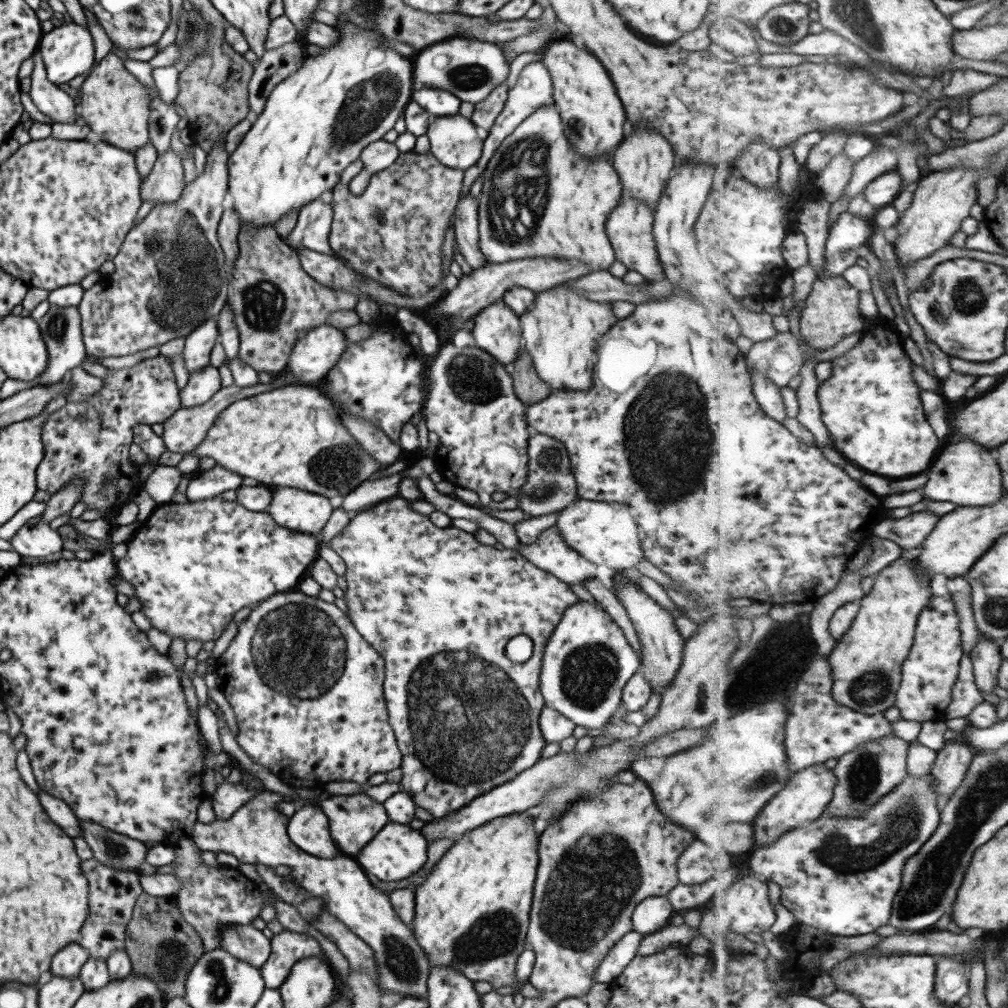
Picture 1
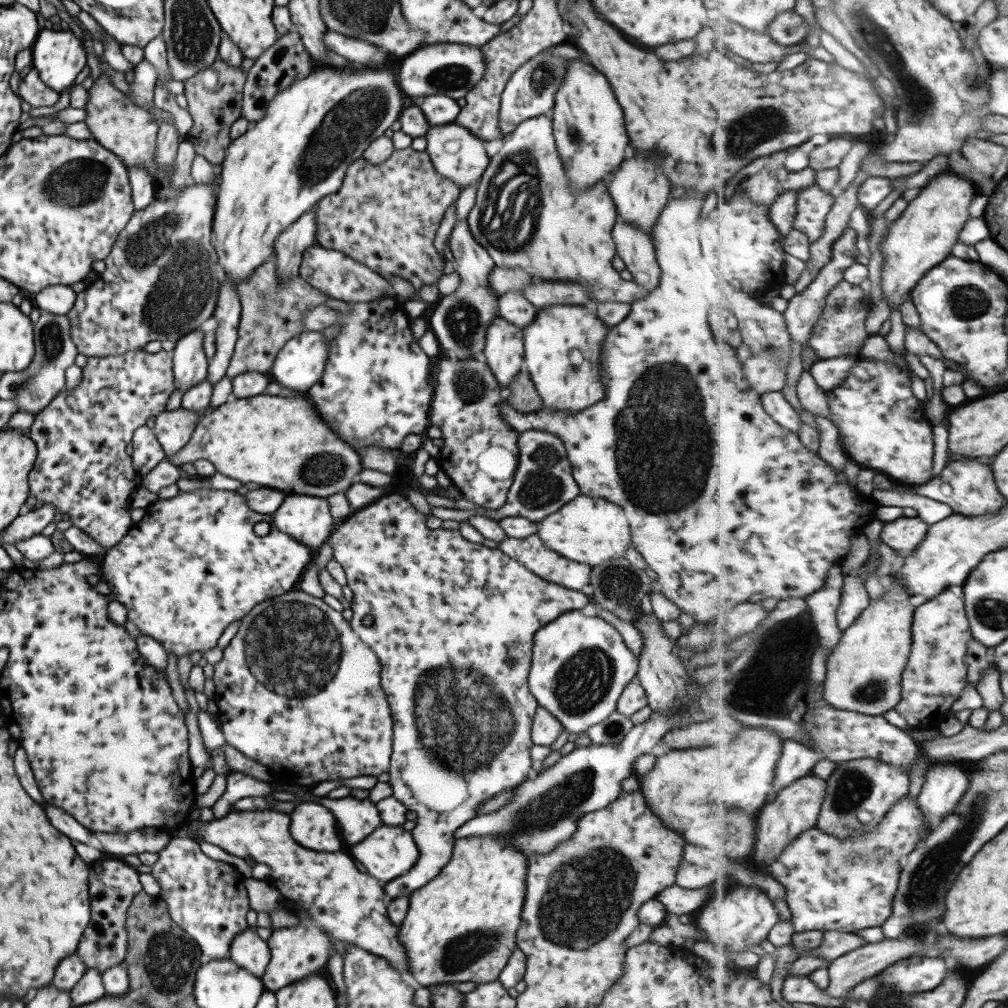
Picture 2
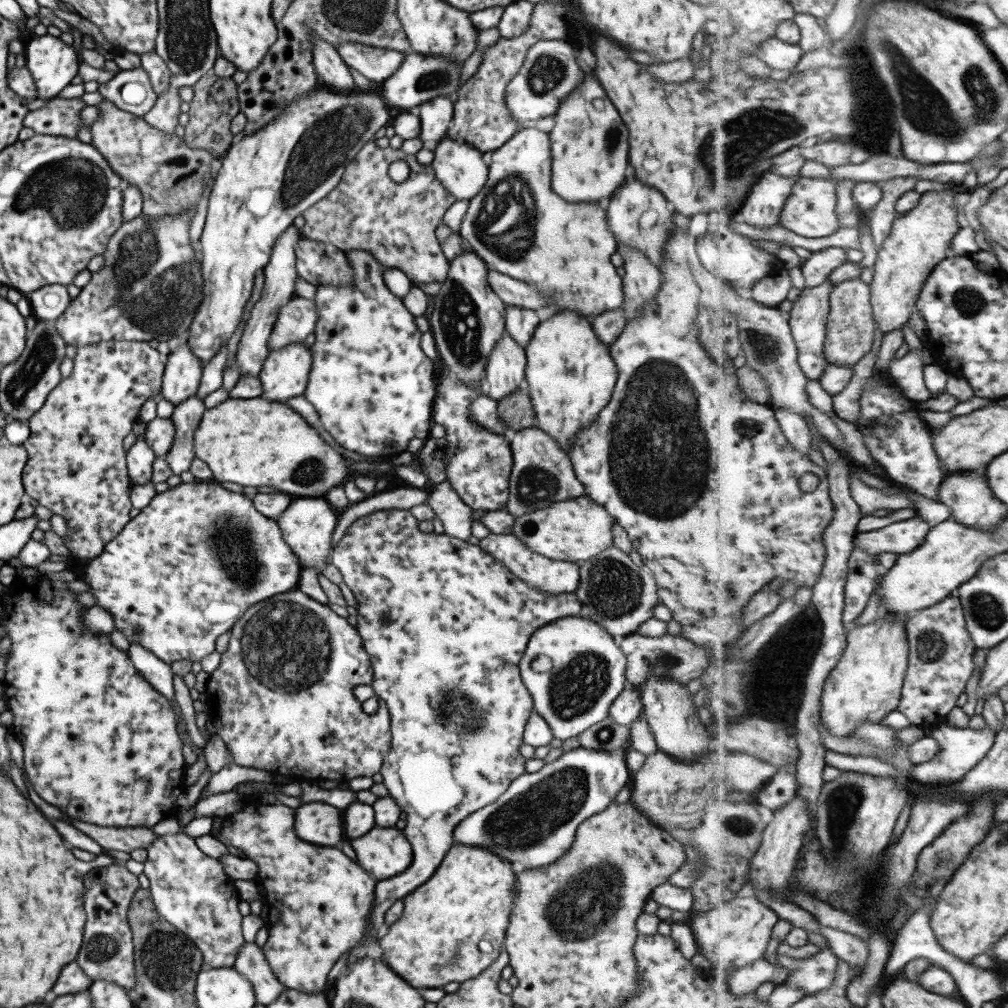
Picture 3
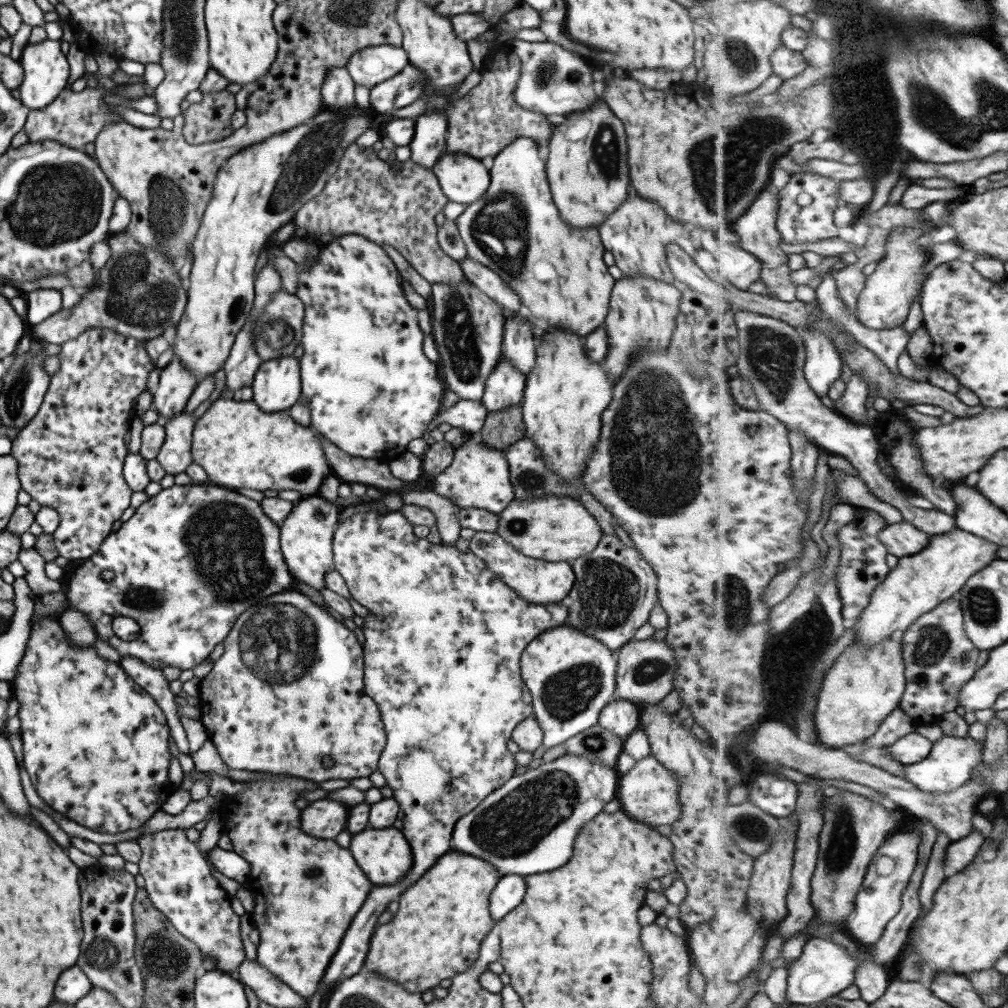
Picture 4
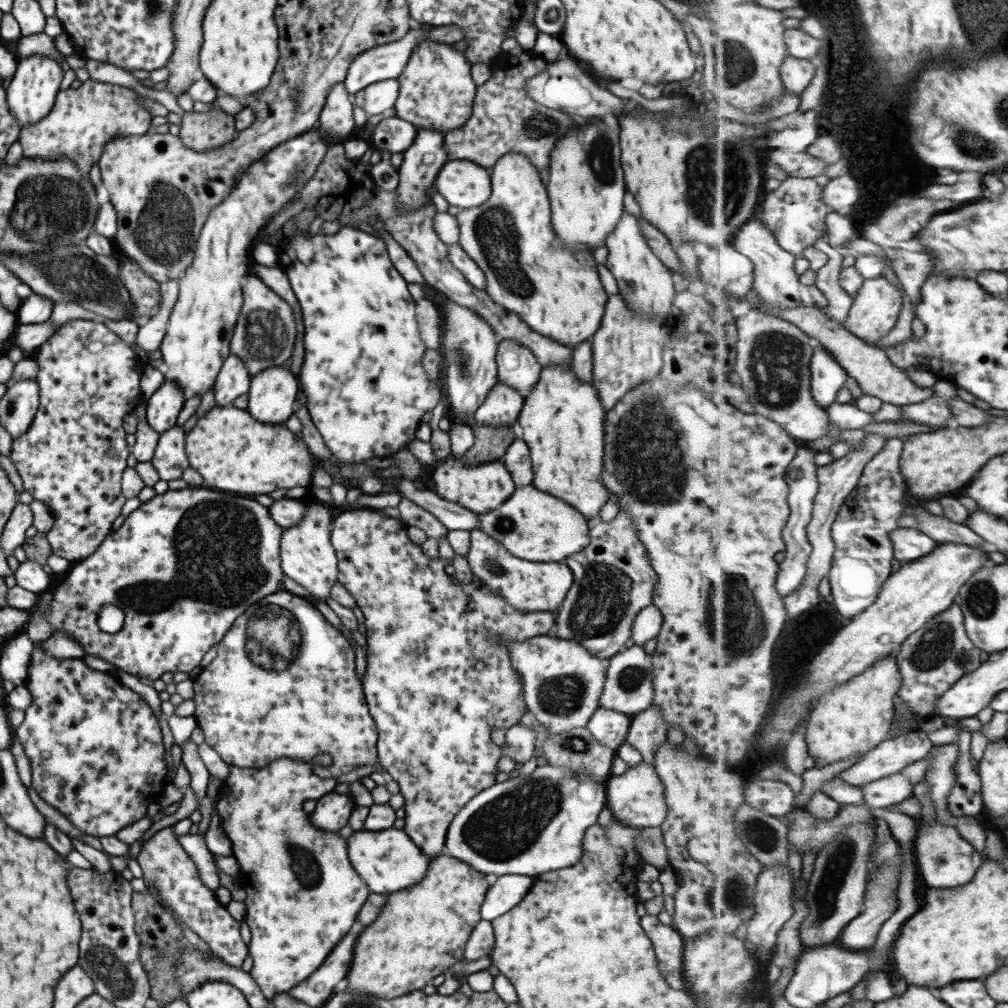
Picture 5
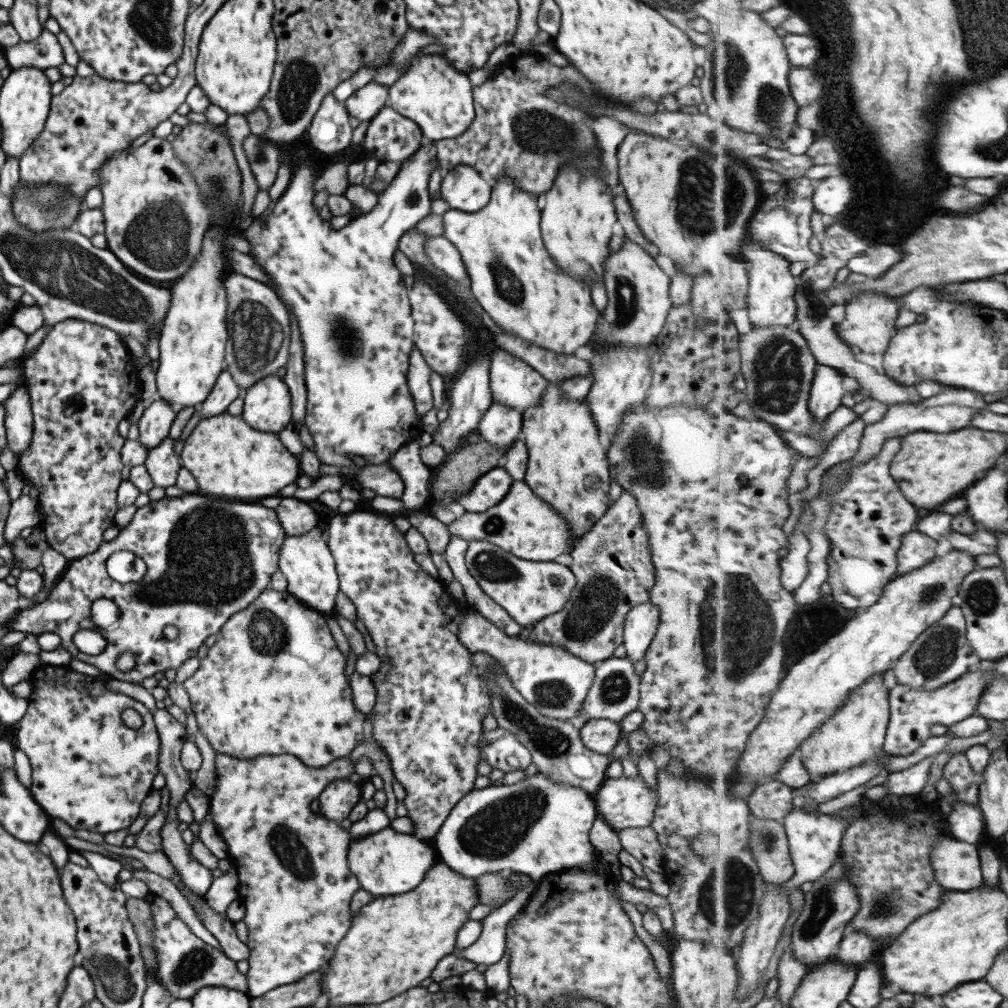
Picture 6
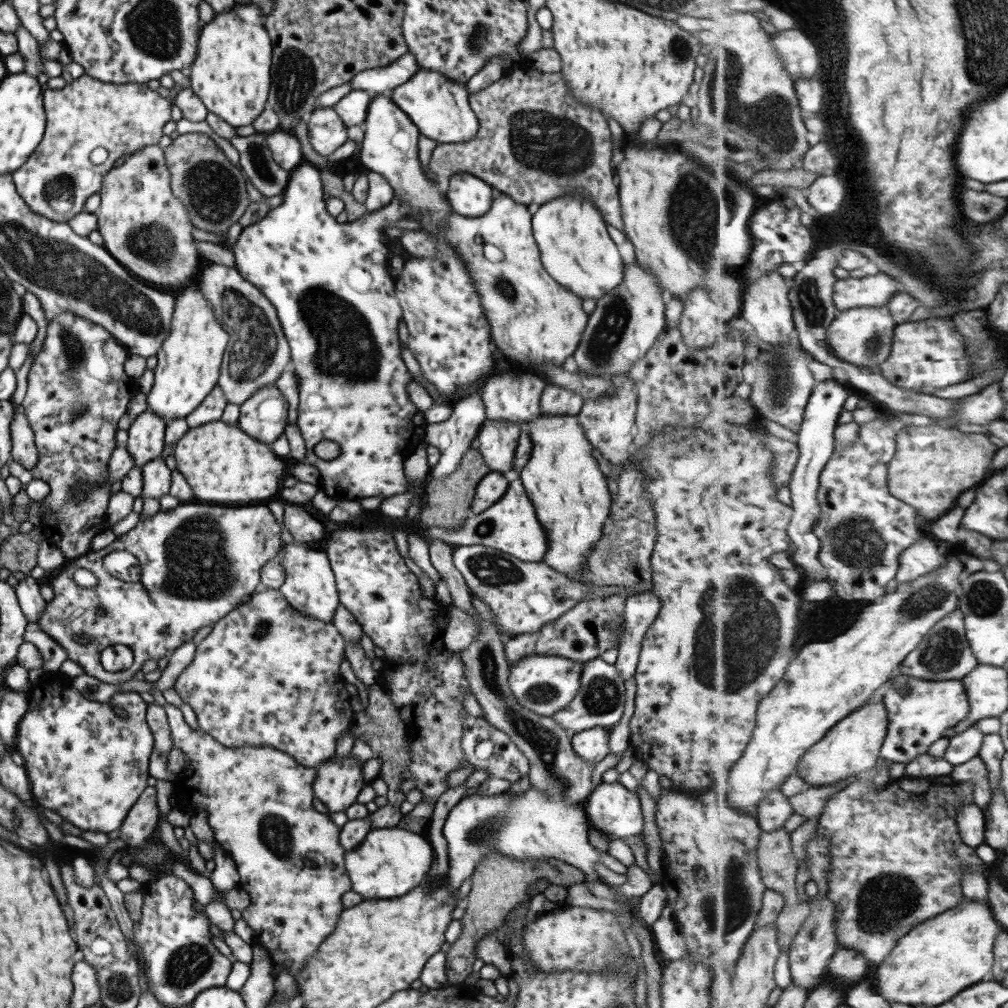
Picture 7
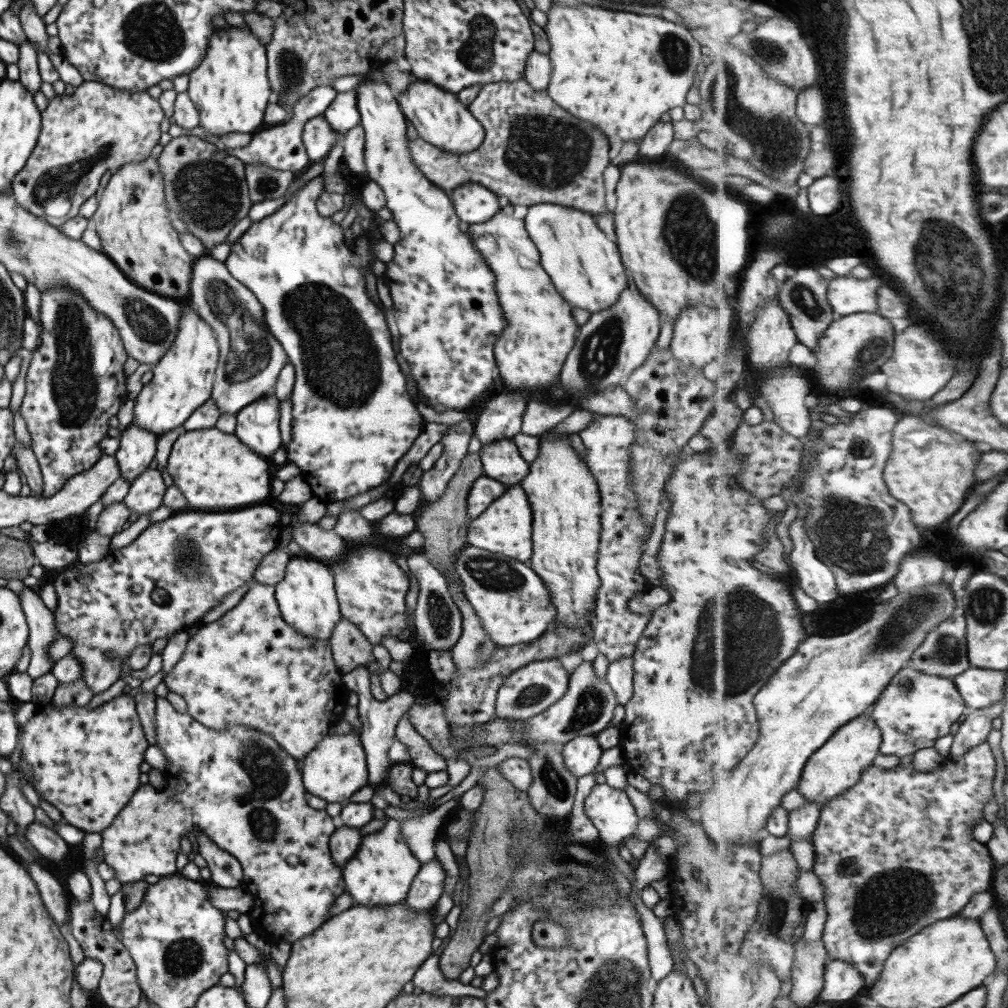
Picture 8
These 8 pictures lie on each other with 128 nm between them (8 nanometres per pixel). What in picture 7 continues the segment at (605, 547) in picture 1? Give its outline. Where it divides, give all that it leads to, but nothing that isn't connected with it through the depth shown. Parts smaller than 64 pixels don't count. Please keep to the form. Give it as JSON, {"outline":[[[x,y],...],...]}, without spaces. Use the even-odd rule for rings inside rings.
{"outline":[[[519,479],[509,482],[503,496],[489,508],[479,512],[479,514],[471,514],[467,517],[463,526],[459,526],[455,530],[428,527],[422,529],[418,535],[424,540],[429,538],[441,540],[441,542],[449,543],[451,546],[481,544],[481,546],[495,548],[495,550],[507,553],[523,562],[537,562],[543,559],[543,553],[547,551],[547,536],[545,536],[545,532],[535,516],[535,508],[527,498]]]}

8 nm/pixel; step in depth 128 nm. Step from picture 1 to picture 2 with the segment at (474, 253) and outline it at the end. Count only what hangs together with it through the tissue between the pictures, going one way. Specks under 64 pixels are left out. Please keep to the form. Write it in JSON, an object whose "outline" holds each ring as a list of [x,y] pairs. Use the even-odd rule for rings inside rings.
{"outline":[[[459,220],[459,222],[455,223],[451,234],[448,236],[448,246],[453,256],[454,271],[459,276],[459,285],[455,288],[455,291],[440,296],[435,302],[435,309],[431,312],[431,316],[429,316],[428,328],[437,338],[442,357],[455,360],[467,360],[469,356],[480,358],[483,344],[485,344],[485,330],[487,330],[489,322],[498,316],[498,296],[497,293],[491,291],[489,281],[487,281],[490,272],[495,267],[494,262],[487,254],[487,251],[480,248],[479,244],[475,242],[473,236],[468,232],[466,220]]]}

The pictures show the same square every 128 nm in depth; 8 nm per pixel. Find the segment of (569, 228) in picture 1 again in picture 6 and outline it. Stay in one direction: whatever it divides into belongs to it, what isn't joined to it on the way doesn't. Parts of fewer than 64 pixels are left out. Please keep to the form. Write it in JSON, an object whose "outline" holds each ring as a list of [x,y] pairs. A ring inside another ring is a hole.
{"outline":[[[501,176],[490,191],[487,205],[481,210],[463,213],[449,209],[441,215],[442,238],[457,248],[470,279],[473,299],[500,330],[505,330],[507,334],[513,334],[533,346],[551,350],[555,354],[573,355],[575,348],[587,344],[601,314],[591,303],[590,286],[587,282],[575,280],[567,272],[559,270],[547,254],[539,233],[541,212],[536,203],[535,196],[515,187],[510,177]]]}

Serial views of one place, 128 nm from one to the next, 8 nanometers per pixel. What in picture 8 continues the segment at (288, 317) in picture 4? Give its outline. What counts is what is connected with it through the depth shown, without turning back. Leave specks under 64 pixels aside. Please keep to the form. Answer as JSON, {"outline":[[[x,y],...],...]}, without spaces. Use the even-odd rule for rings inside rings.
{"outline":[[[207,254],[192,262],[187,294],[190,308],[209,324],[219,344],[210,398],[220,414],[235,414],[247,404],[272,394],[279,371],[288,361],[281,344],[267,330],[262,306],[254,295],[227,272],[223,262]]]}

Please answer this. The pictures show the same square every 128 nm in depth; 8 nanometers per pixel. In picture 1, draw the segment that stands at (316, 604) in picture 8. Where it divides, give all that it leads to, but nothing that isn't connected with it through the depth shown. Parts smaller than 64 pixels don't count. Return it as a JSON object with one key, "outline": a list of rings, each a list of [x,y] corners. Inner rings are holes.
{"outline":[[[275,486],[265,511],[280,527],[317,538],[333,507],[328,498],[319,494]]]}

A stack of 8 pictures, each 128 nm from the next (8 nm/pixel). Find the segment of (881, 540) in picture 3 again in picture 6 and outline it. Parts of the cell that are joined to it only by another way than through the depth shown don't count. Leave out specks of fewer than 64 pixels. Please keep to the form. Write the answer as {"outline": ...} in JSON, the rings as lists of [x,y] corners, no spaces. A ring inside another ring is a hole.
{"outline":[[[921,531],[903,536],[903,546],[897,552],[897,574],[907,574],[923,568],[937,557],[937,540]]]}

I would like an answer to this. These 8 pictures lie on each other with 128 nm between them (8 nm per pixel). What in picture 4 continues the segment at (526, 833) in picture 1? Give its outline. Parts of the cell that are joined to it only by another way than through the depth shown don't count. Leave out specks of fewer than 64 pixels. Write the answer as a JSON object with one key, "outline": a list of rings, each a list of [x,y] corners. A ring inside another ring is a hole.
{"outline":[[[449,850],[447,853],[443,853],[443,856],[440,856],[435,863],[419,877],[419,882],[415,880],[413,886],[409,886],[405,892],[401,892],[399,896],[399,906],[397,906],[397,912],[393,915],[392,920],[389,920],[389,924],[383,924],[383,926],[375,926],[373,933],[371,933],[371,938],[369,939],[369,949],[367,949],[367,955],[363,959],[362,970],[367,972],[373,972],[373,974],[379,974],[399,986],[403,986],[407,992],[411,994],[423,993],[424,991],[435,987],[439,984],[440,980],[444,978],[451,978],[455,974],[465,971],[465,968],[471,965],[472,960],[477,956],[477,951],[479,951],[479,943],[481,939],[485,938],[487,931],[492,930],[495,927],[495,921],[491,920],[489,916],[489,895],[491,895],[491,889],[495,887],[495,883],[499,880],[500,874],[487,862],[479,860],[473,856],[463,854],[461,852],[455,852]]]}

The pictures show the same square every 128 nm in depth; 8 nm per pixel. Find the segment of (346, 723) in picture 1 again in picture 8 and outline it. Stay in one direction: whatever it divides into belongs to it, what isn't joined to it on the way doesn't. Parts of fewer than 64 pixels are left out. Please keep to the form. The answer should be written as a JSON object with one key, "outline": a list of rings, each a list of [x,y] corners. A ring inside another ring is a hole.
{"outline":[[[252,583],[237,604],[217,620],[199,624],[192,636],[189,628],[185,631],[187,645],[171,672],[163,677],[162,684],[181,696],[186,714],[206,728],[221,731],[226,726],[241,724],[265,732],[299,763],[329,733],[330,726],[341,719],[348,689],[330,657],[329,638],[325,641],[307,638],[285,624],[271,585]]]}

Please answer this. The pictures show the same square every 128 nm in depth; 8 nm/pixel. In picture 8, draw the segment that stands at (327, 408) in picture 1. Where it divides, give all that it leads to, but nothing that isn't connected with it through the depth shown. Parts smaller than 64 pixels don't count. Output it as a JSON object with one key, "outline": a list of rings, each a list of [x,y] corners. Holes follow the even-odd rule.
{"outline":[[[215,428],[182,431],[173,442],[166,465],[173,486],[187,500],[187,509],[207,512],[221,508],[235,508],[247,504],[260,504],[270,496],[270,481],[273,468],[269,459],[257,456],[246,448],[234,433],[225,433]]]}

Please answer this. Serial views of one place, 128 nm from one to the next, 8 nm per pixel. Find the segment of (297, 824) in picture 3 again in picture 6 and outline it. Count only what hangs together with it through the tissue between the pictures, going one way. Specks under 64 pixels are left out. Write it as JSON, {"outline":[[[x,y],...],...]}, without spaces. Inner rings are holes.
{"outline":[[[347,778],[329,782],[317,798],[317,814],[337,823],[348,818],[353,805],[360,801],[360,788],[359,783],[349,782]]]}

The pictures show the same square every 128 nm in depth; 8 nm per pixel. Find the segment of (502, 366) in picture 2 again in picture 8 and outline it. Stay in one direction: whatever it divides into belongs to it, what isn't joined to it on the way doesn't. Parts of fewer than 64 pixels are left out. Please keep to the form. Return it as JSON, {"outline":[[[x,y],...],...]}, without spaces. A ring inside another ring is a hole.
{"outline":[[[512,438],[481,446],[478,453],[484,475],[507,487],[518,485],[529,472],[529,463],[521,458]]]}

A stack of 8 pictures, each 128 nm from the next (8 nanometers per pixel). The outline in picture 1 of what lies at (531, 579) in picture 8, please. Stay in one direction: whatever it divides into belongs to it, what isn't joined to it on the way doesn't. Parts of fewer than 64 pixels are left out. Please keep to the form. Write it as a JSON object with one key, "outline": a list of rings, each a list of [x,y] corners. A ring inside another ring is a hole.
{"outline":[[[546,528],[531,544],[517,543],[517,552],[537,568],[565,584],[583,584],[595,576],[596,564],[579,556],[559,538],[557,528]]]}

